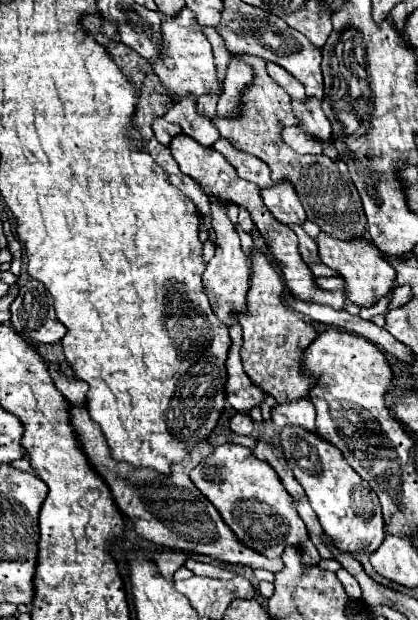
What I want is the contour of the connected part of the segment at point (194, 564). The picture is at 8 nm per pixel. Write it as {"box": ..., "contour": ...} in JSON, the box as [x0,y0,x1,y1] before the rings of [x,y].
{"box":[185,559,237,579],"contour":[[[189,559],[185,563],[185,567],[193,573],[193,575],[199,575],[199,577],[213,577],[213,579],[231,579],[235,577],[237,573],[229,571],[229,569],[223,569],[219,565],[213,565],[213,563],[203,563],[203,561],[195,561],[195,559]]]}

